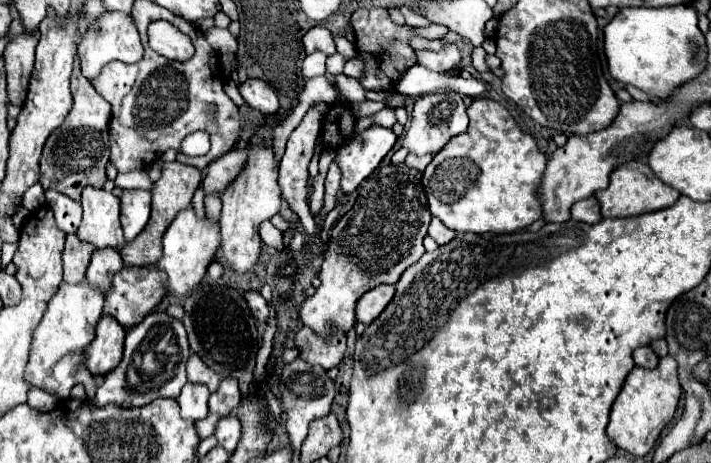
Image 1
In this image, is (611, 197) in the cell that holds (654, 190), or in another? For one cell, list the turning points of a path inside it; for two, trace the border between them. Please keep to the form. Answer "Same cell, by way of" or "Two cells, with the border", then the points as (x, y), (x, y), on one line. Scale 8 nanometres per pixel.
Same cell, by way of (636, 199)

